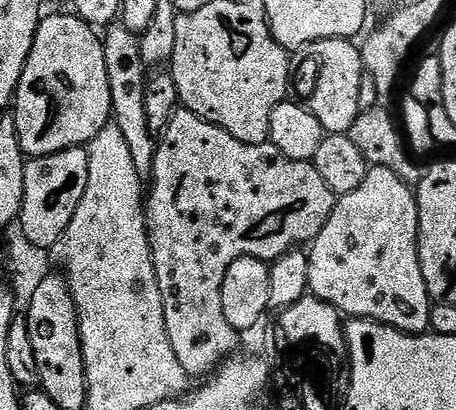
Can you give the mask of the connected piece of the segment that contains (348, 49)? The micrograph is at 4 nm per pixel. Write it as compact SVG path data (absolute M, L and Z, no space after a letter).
M319 40L311 45L309 55L315 59L315 89L311 92L309 107L324 133L342 136L350 133L359 117L361 82L365 75L363 53L358 43L346 40Z

